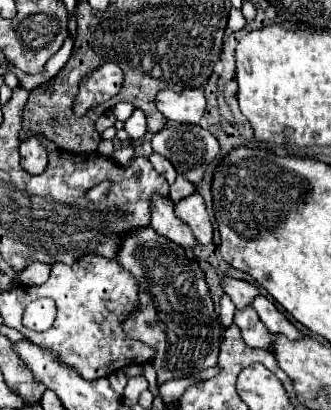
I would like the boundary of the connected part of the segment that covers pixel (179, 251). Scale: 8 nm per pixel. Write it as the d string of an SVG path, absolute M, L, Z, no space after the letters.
M151 226L125 236L119 252L117 262L139 282L139 308L125 320L123 328L127 336L155 348L153 366L159 384L215 366L221 326L201 264L191 260L181 246L155 234Z

